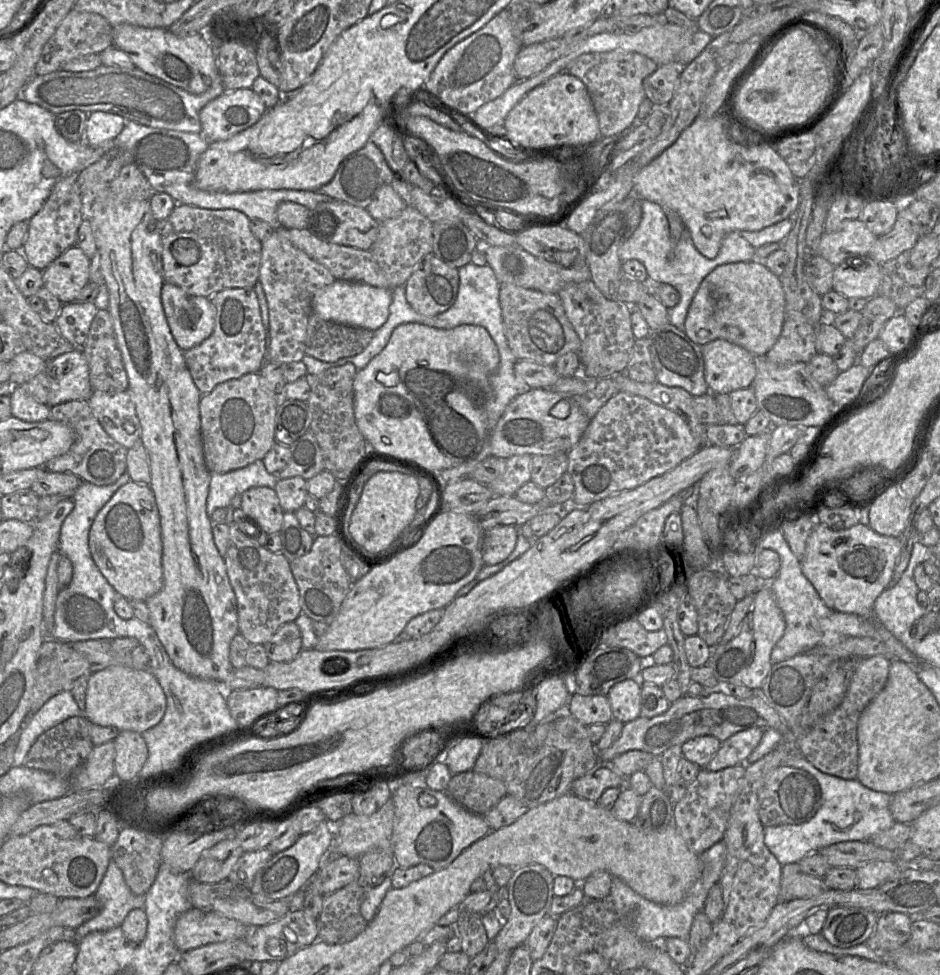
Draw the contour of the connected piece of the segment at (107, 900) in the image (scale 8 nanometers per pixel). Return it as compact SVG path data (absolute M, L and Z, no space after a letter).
M112 859L94 896L101 903L101 911L76 929L78 937L121 927L128 913L136 908L144 909L146 902L145 895L136 895L130 890L122 871Z

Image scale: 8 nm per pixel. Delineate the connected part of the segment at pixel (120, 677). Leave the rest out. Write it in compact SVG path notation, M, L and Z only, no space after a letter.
M110 666L92 673L87 681L84 716L91 724L111 726L119 731L130 730L142 734L162 720L166 707L165 693L148 669Z

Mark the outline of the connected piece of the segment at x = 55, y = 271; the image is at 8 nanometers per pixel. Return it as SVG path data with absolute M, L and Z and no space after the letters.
M70 247L42 271L44 287L63 304L76 301L89 283L90 261L79 247Z

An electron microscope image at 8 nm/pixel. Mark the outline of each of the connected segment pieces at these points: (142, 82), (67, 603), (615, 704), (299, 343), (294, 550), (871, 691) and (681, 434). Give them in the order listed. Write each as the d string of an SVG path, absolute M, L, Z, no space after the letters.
M100 65L90 71L58 70L34 75L23 87L19 98L37 104L54 115L70 110L81 110L85 113L104 111L153 128L201 134L201 109L224 92L221 77L217 77L216 84L212 84L207 91L195 95L136 67Z
M124 473L114 484L97 486L83 481L74 492L72 499L74 509L64 520L61 531L59 550L66 556L73 565L73 578L71 583L60 589L55 606L54 626L51 632L51 638L61 642L73 643L78 641L119 638L119 635L137 635L136 638L143 641L150 641L150 636L155 637L160 646L161 656L164 656L165 662L177 670L169 658L164 646L160 642L155 630L149 624L146 624L137 618L124 620L120 618L114 610L114 601L118 596L114 588L102 575L95 564L89 549L89 533L92 523L97 513L111 499L113 494L129 482L131 478Z
M627 679L611 687L607 694L613 718L623 724L640 717L641 682Z
M277 230L261 242L262 256L258 281L262 284L269 310L266 361L276 364L302 361L306 355L308 322L313 314L313 296L319 289L332 284L335 277L328 268L279 235Z
M284 512L280 537L280 553L290 562L307 554L314 542L314 537L301 527L293 512Z
M884 656L859 659L841 704L834 711L819 719L804 736L797 739L797 746L801 754L821 772L846 780L857 779L858 720L865 707L885 687L890 664L891 661Z
M619 391L598 410L578 443L567 452L567 473L574 481L572 503L586 506L615 493L634 489L672 470L700 447L687 422L677 413L647 398Z

